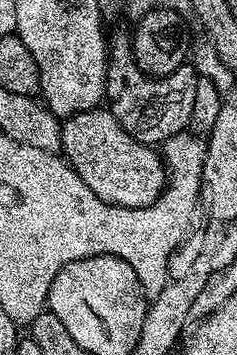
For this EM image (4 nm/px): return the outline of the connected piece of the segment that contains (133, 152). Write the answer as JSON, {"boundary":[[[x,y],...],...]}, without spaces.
{"boundary":[[[97,107],[67,118],[60,127],[60,148],[82,183],[107,205],[141,209],[153,205],[166,184],[163,157],[153,146],[135,141],[107,108]]]}

